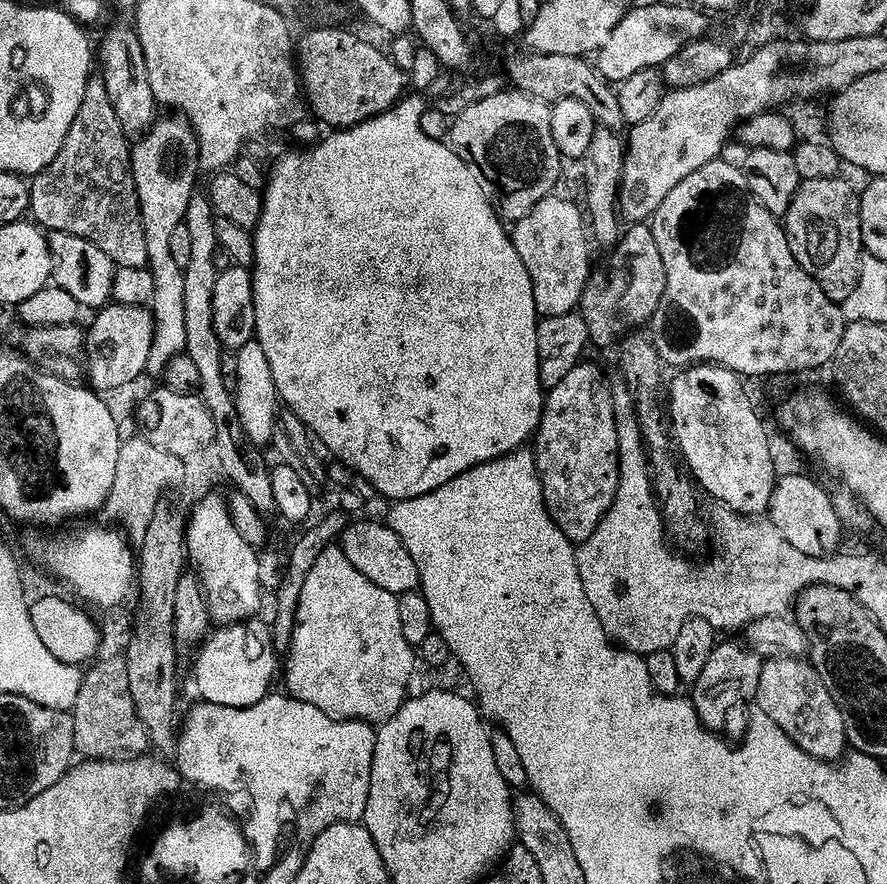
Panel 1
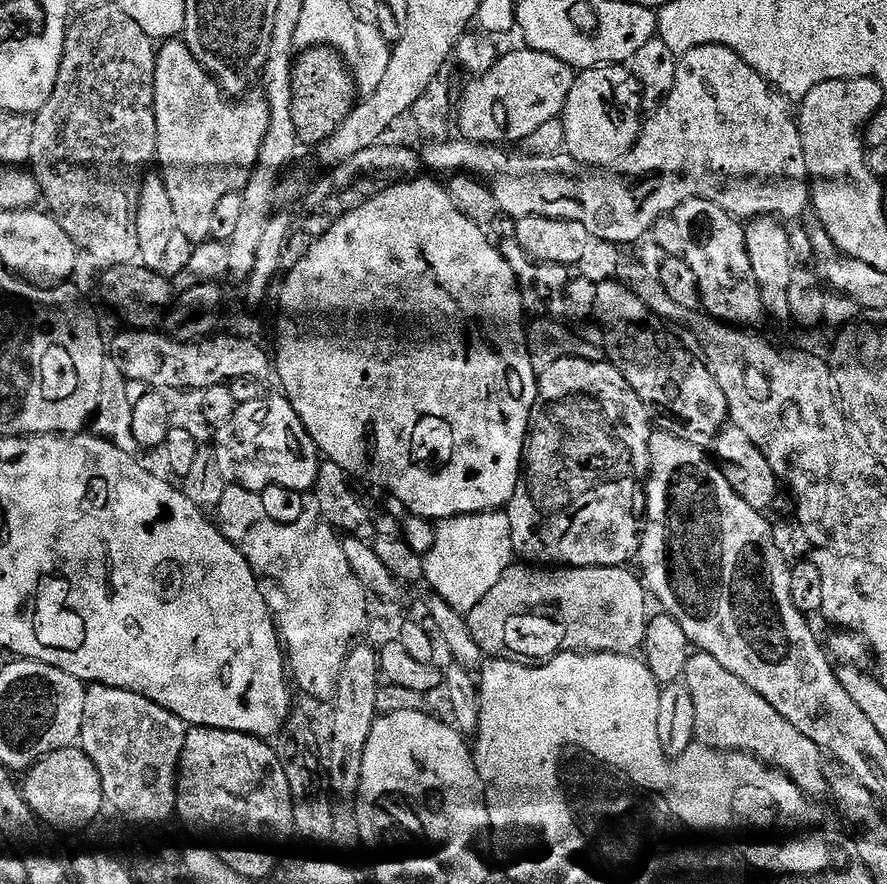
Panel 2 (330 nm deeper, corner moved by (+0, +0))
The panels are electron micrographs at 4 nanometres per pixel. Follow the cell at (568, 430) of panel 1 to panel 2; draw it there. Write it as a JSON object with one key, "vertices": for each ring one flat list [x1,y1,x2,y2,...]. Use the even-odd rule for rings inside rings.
{"vertices":[[565,358,550,366,550,370,538,378,536,405,532,411,532,422,524,450,522,483,517,488,512,503,506,509,512,527,513,550,521,561,532,566,563,566,564,568,623,568,631,565,639,557,642,541,642,521,648,511,648,493,646,485,652,467,650,442,654,424,650,419,650,410,630,390,626,378,617,368,607,362,592,363,589,360]]}

